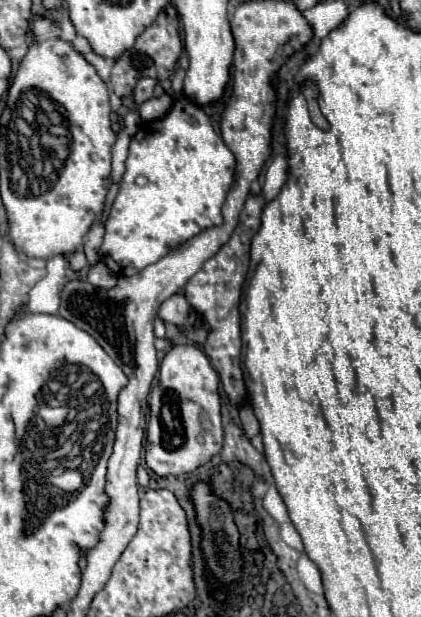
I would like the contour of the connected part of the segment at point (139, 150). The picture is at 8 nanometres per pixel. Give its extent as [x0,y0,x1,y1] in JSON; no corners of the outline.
[100,98,236,276]

